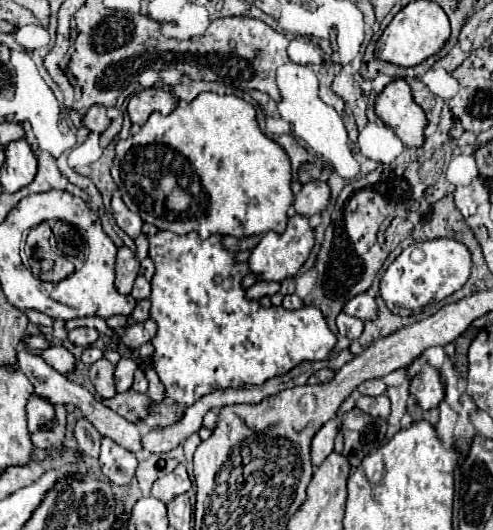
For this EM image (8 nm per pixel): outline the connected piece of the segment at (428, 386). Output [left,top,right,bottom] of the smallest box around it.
[409,365,443,411]

